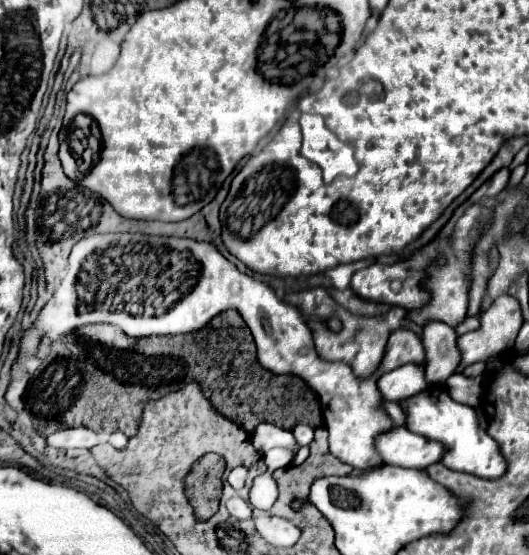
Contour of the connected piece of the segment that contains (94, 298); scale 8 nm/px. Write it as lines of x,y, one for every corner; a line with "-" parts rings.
100,233
80,239
70,253
68,259
68,273
62,279
60,287
56,289
54,297
44,307
42,315
46,319
48,329
58,335
66,335
82,325
90,323
112,323
120,327
130,337
150,337
150,335
176,335
176,333
190,333
205,327
216,315
228,309
240,311
246,325
250,327
256,347
258,347
258,361
264,369
272,373
292,373
302,377
322,401
325,426
329,431
329,451
343,463
348,463
355,469
370,469
380,467
384,461
376,451
376,437
392,431
396,425
382,409
382,393
378,391
380,375
406,365
426,365
426,351
420,337
414,331
398,329
388,339
388,349
384,353
382,363
370,377
358,377
346,363
328,363
322,361
314,349
312,331
308,327
306,315
276,297
274,289
254,277
240,273
234,263
230,263
222,253
204,241
194,241
186,237
156,237
156,235
142,235
142,233

